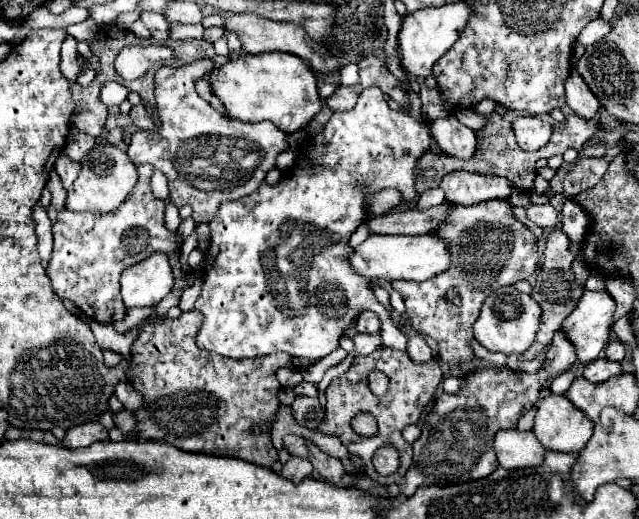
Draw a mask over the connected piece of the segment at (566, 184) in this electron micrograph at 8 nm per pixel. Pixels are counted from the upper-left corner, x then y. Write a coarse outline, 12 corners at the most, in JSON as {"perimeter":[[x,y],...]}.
{"perimeter":[[608,157],[578,159],[562,181],[564,195],[594,187]]}

